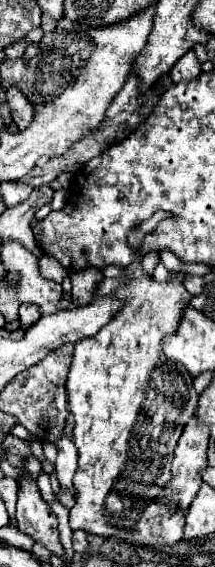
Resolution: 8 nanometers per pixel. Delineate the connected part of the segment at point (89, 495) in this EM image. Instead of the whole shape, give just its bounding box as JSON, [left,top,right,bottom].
[67,261,197,537]

